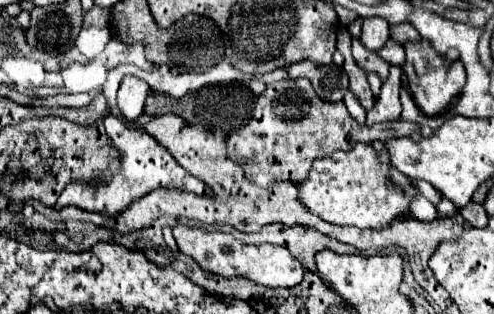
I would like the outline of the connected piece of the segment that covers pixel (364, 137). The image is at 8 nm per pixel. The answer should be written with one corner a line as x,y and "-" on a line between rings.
279,80
279,82
269,84
265,92
257,96
251,120
243,128
227,136
227,156
233,162
237,162
243,168
245,176
261,188
273,186
283,180
301,184
309,178
309,170
315,158
327,158
335,150
351,150
359,142
363,144
371,144
373,140
387,142
391,138
401,138
401,136
411,136
411,134
413,134
413,124
405,120
385,122
377,126
361,126
355,118
351,118
343,102
331,104
331,102
323,102
321,98
317,98
313,86
307,80

